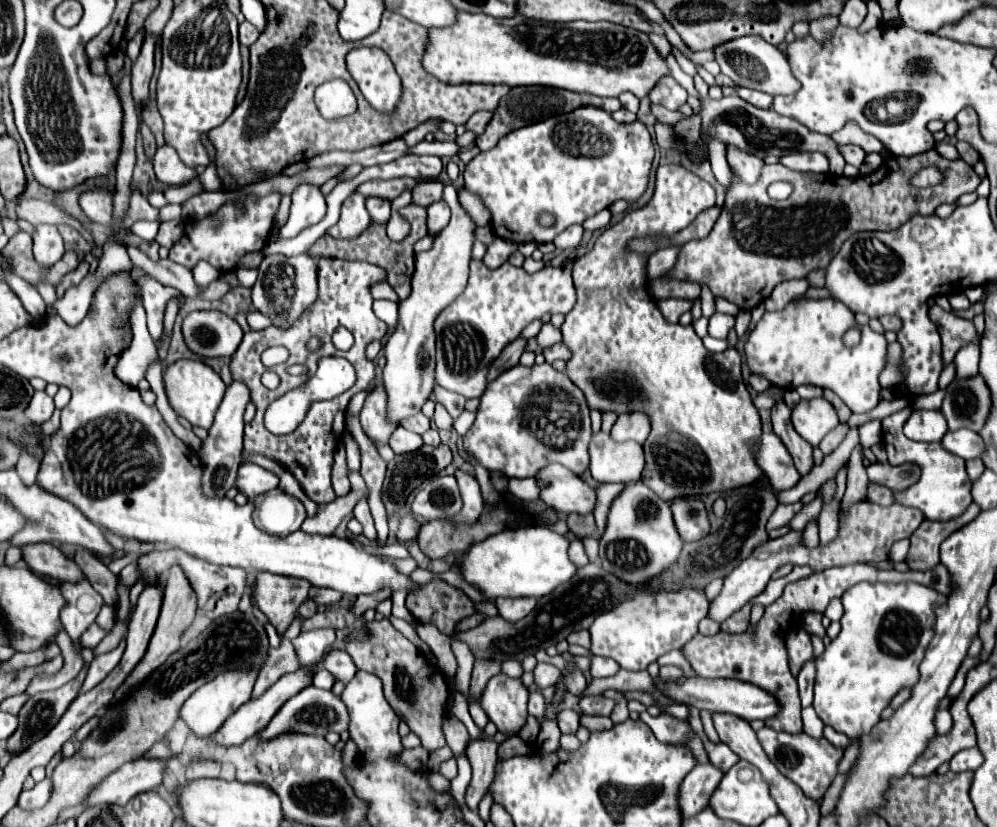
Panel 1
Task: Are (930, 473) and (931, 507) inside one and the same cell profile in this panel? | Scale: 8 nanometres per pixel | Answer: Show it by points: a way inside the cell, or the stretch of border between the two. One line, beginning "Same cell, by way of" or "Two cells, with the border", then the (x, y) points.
Same cell, by way of (933, 490)

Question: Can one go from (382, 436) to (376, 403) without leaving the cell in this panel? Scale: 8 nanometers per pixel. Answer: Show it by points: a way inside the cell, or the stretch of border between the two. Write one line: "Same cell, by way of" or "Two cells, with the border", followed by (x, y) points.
Same cell, by way of (382, 417)

